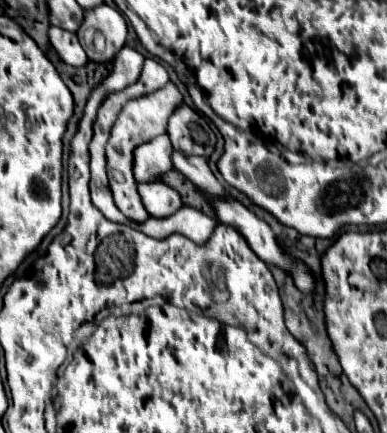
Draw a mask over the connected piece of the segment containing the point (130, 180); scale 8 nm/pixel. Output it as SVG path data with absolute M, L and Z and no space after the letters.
M170 84L170 86L164 86L162 90L156 90L152 94L146 94L142 98L132 100L118 114L118 120L116 120L114 130L112 130L112 138L110 138L110 142L106 146L108 166L110 166L110 190L114 190L114 200L118 202L118 208L130 220L144 222L146 218L150 218L150 214L146 212L146 208L142 204L142 198L138 194L138 182L136 182L134 172L132 172L132 166L134 166L134 148L140 146L140 144L144 144L144 142L150 142L152 138L156 138L160 134L166 134L166 126L168 126L170 116L182 104L184 104L182 92L176 88L176 84Z

